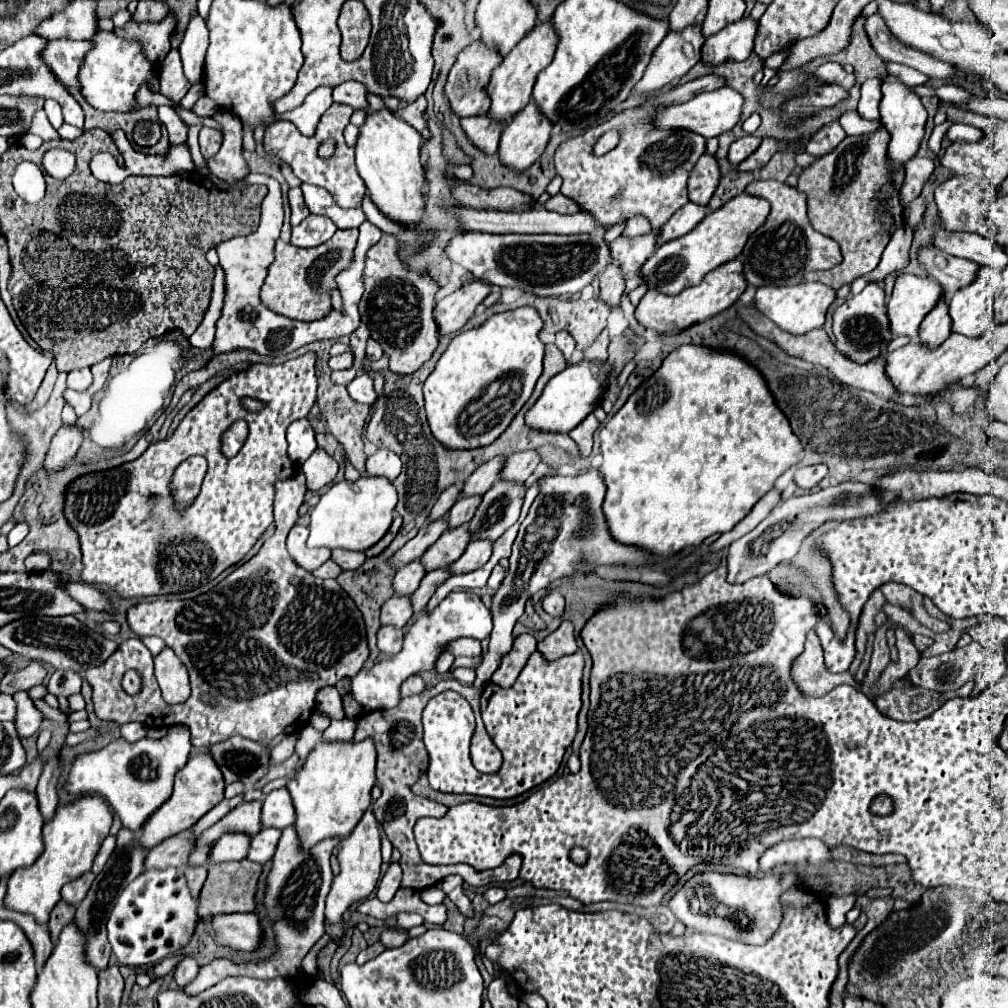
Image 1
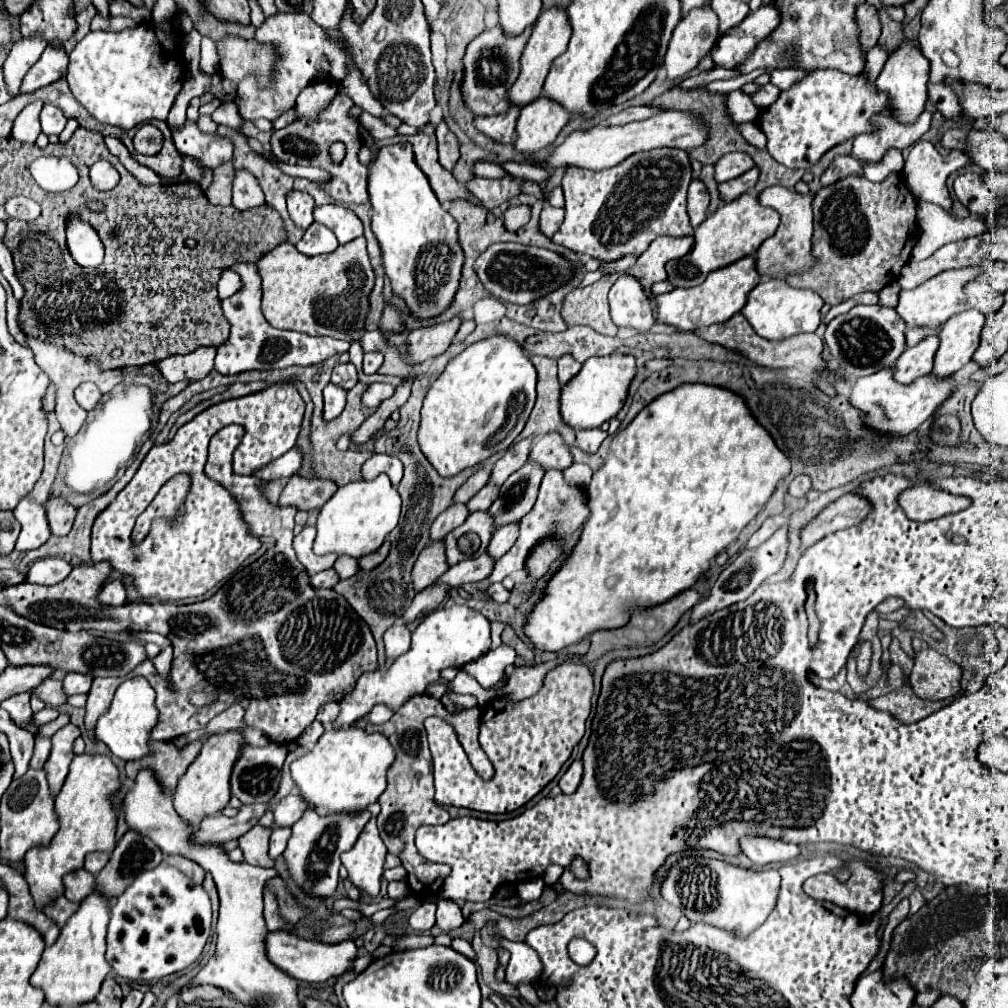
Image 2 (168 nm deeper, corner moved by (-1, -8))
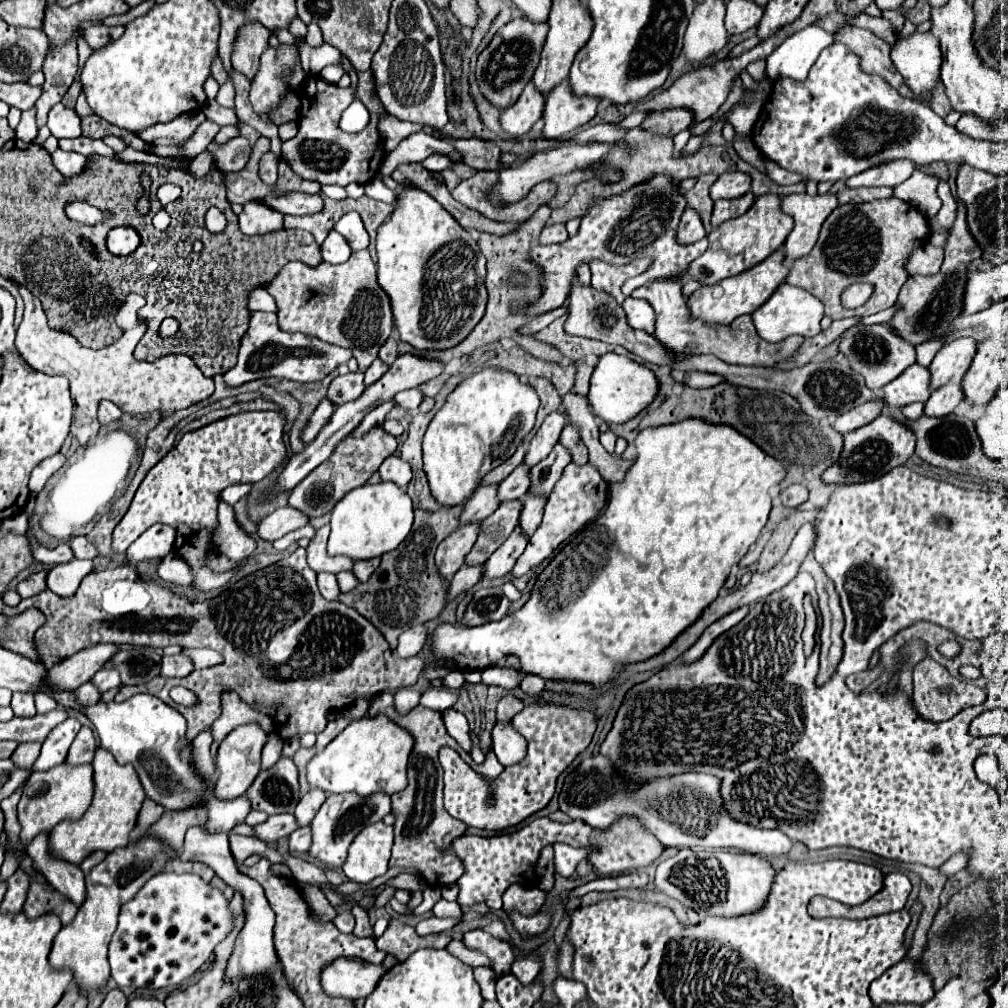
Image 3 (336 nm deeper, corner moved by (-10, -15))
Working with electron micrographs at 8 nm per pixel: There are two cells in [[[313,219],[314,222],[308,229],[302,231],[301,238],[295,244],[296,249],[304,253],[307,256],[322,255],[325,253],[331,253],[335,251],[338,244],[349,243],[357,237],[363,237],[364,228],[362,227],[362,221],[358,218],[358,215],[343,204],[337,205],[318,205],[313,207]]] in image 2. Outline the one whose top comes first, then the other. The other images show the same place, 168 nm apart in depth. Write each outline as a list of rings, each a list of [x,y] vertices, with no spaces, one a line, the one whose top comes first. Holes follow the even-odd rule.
[[[343,204],[318,205],[313,207],[313,219],[316,223],[321,223],[328,227],[338,239],[339,244],[349,243],[357,237],[363,237],[364,228],[358,215]]]
[[[313,222],[308,229],[302,231],[302,236],[295,246],[304,255],[315,256],[335,251],[338,244],[338,239],[328,227]]]

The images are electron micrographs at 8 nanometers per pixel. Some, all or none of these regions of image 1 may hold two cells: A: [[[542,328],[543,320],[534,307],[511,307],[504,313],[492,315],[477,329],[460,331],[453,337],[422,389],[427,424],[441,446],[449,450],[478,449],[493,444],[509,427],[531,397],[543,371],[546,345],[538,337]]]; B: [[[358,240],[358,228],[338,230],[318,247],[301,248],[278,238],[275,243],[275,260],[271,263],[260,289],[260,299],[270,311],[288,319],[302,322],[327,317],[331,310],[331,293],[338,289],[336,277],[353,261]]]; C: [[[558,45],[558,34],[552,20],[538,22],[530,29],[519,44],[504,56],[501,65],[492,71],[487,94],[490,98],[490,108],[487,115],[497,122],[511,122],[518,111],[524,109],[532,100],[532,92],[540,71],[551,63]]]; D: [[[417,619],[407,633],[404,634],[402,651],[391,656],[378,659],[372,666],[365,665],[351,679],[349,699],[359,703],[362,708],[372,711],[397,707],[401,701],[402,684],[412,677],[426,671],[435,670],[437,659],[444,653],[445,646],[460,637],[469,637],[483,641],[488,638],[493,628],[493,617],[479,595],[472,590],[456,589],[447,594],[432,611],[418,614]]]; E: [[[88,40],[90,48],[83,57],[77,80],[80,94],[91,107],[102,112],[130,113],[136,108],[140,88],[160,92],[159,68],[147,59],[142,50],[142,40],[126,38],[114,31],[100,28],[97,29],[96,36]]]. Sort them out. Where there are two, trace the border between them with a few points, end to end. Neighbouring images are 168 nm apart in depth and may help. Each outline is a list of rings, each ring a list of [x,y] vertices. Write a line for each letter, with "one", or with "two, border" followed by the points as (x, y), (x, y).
A: one
B: one
C: one
D: one
E: one

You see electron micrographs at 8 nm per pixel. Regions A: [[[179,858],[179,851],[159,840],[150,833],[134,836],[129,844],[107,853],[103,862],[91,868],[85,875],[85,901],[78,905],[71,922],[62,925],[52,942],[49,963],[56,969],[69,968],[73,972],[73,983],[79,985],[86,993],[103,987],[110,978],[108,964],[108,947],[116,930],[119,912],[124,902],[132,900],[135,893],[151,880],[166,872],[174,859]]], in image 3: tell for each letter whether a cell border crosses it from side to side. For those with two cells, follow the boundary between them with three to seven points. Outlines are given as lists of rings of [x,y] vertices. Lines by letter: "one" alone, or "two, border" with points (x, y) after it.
A: one

